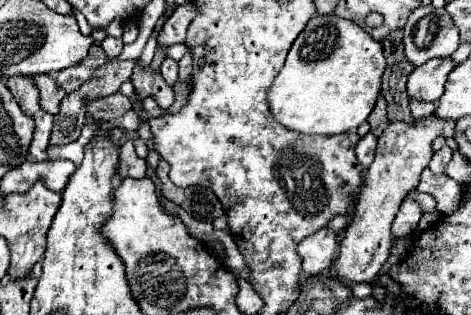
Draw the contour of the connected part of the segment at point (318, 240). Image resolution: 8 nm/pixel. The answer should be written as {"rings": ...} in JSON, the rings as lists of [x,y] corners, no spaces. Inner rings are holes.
{"rings":[[[322,228],[298,244],[298,254],[302,256],[302,272],[306,278],[318,276],[330,268],[338,246],[336,238],[338,236],[330,228]]]}

